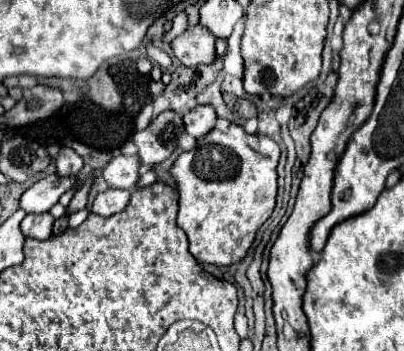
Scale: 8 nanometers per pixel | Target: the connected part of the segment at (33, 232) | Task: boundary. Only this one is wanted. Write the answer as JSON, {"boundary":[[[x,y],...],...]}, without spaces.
{"boundary":[[[43,212],[43,214],[27,214],[23,218],[23,222],[21,222],[21,230],[29,238],[47,240],[51,236],[53,222],[55,222],[55,218],[49,212]]]}

